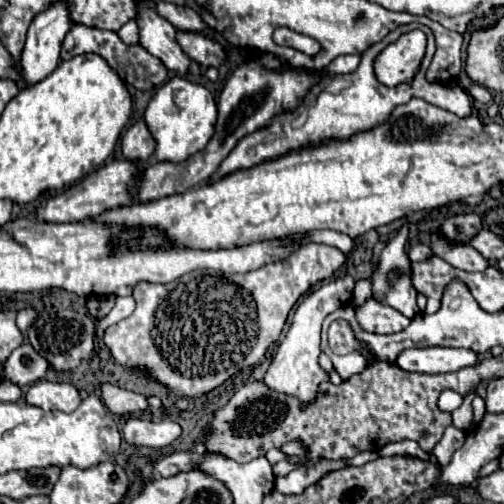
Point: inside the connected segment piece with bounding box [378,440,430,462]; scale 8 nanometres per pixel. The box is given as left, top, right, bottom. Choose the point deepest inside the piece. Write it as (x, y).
(407, 447)

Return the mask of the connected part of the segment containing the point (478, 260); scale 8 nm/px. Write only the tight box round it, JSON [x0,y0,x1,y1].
[432,232,490,272]

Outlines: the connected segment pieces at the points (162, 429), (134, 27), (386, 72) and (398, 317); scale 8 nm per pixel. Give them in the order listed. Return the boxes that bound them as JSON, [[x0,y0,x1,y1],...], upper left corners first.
[[124,418,180,448],[118,20,140,44],[374,30,426,86],[356,298,410,334]]

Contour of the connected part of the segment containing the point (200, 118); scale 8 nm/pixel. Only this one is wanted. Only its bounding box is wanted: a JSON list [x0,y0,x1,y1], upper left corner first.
[144,78,218,162]

